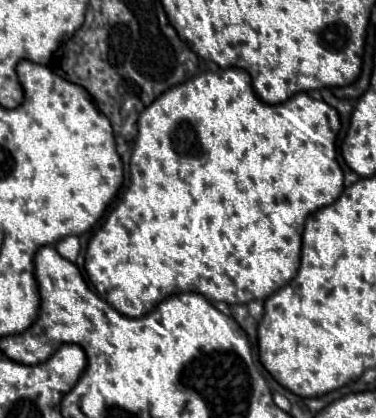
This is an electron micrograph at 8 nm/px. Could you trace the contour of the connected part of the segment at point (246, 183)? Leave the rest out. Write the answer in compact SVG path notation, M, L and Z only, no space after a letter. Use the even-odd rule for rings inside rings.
M223 69L217 73L203 73L185 83L179 83L159 95L141 115L139 133L131 153L129 187L121 203L111 211L103 227L91 237L85 253L85 271L97 293L127 317L143 317L159 301L175 293L201 293L209 301L225 301L229 305L245 305L255 299L267 299L277 289L285 287L299 269L301 235L309 213L331 205L343 191L343 171L335 159L335 133L339 131L339 115L325 101L317 101L307 93L297 93L285 103L267 105L251 89L251 77L243 69Z

